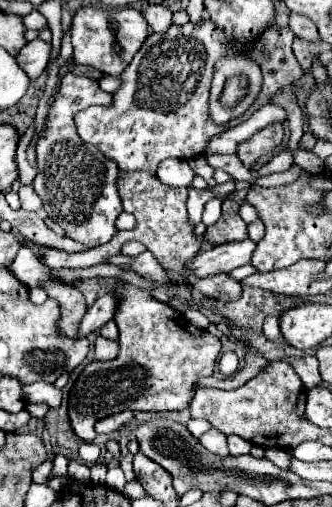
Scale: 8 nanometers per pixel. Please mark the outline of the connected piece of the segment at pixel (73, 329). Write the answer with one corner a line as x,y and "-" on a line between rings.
45,282
41,286
47,290
47,294
51,298
57,298
61,304
61,320
59,320
61,334
65,334
69,338
77,338
79,324
87,310
83,294
75,286
61,284
61,282

